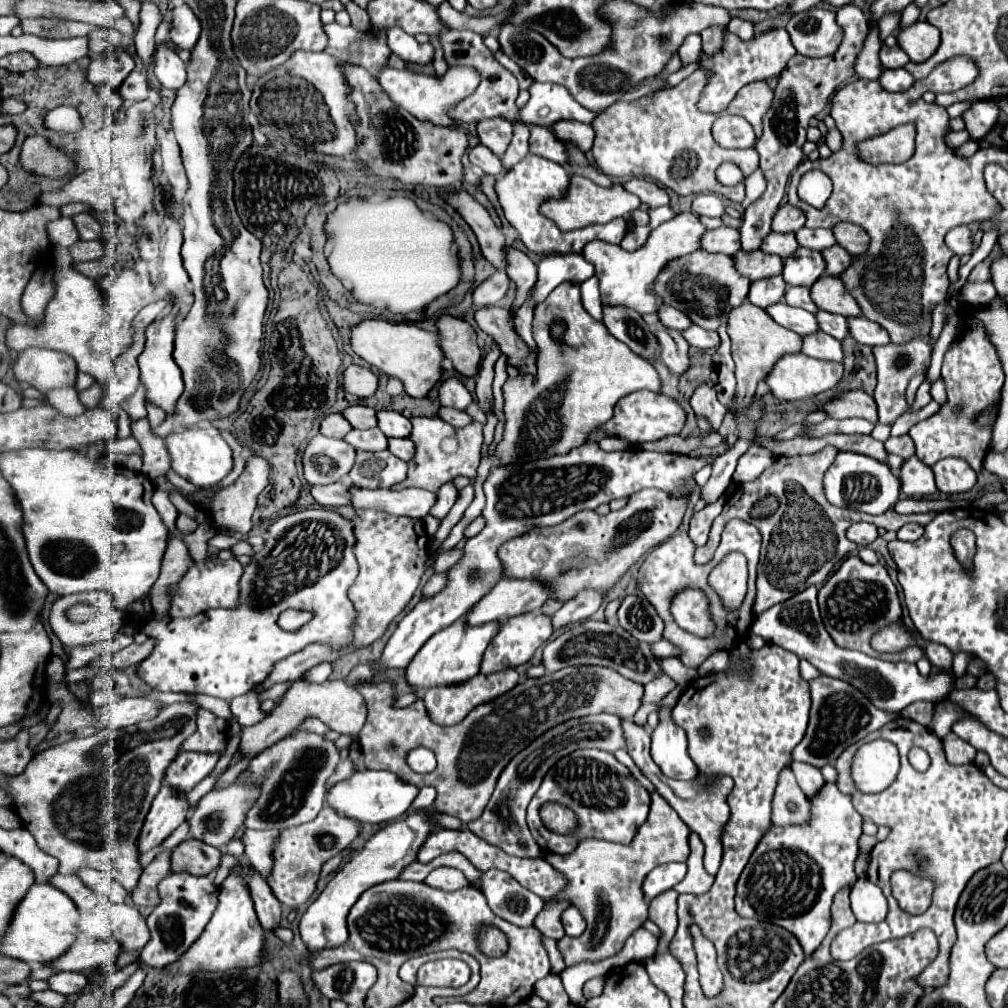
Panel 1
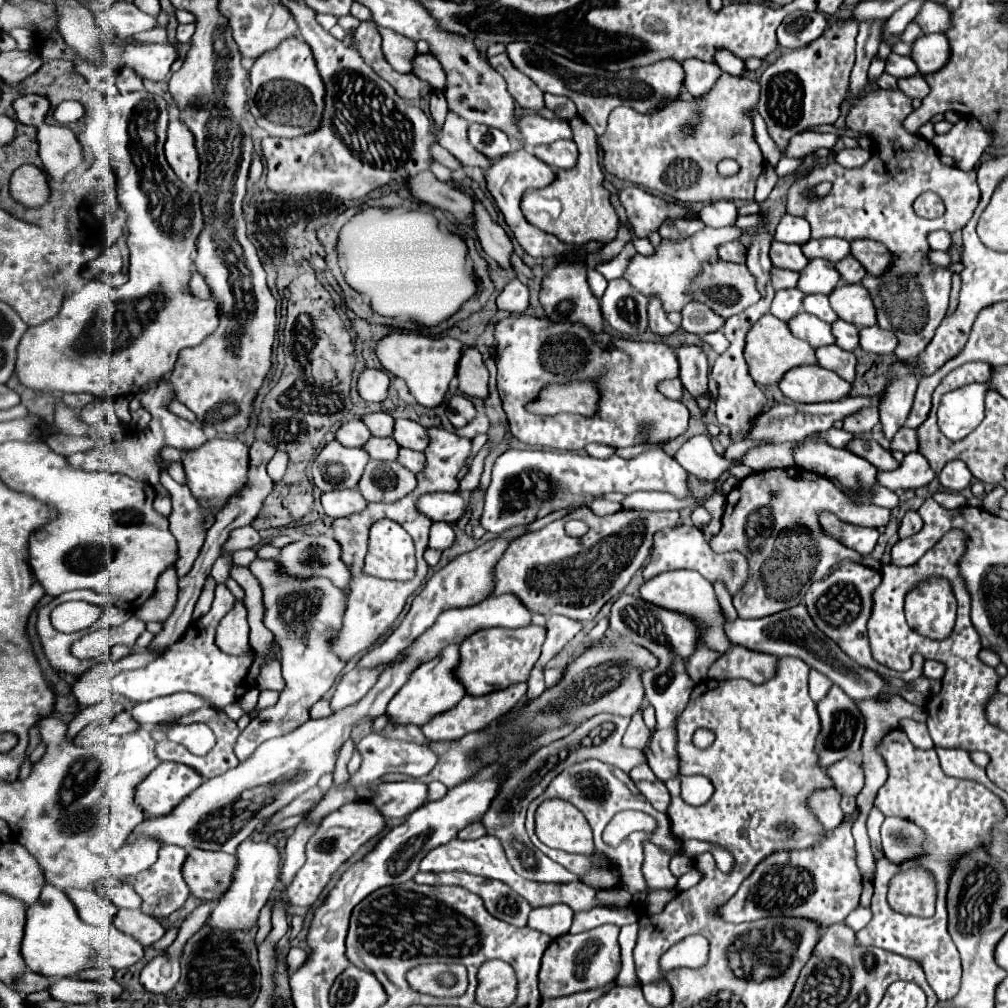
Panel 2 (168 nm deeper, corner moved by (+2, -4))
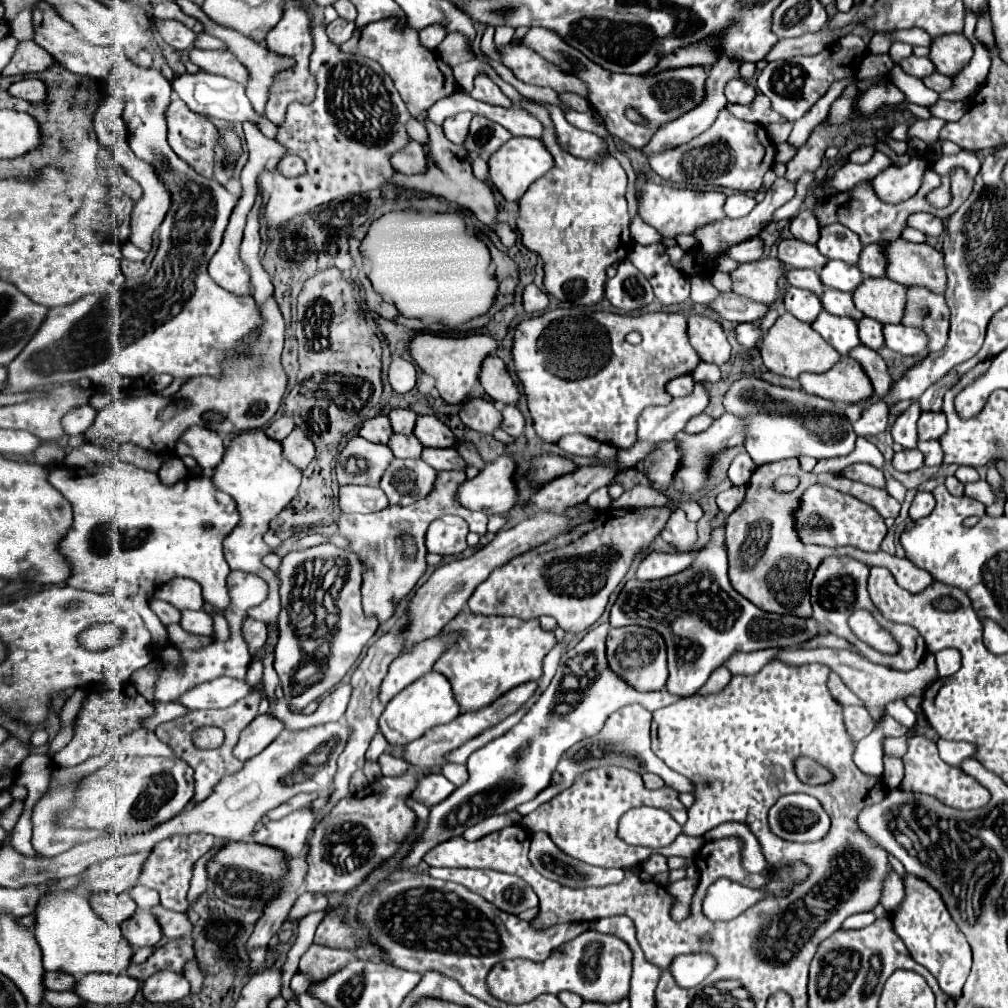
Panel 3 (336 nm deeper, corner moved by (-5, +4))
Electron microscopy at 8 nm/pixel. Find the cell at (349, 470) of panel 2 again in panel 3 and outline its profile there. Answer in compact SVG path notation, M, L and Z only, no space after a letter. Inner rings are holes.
M361 436L347 440L335 464L339 484L377 486L385 466L393 460L393 452L385 444L373 444Z

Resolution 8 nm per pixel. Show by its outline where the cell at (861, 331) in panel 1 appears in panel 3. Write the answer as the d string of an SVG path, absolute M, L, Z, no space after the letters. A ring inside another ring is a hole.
M885 324L883 326L883 336L885 336L885 346L911 356L911 354L919 354L927 348L927 336L925 332L911 328L911 326L903 326L903 324Z

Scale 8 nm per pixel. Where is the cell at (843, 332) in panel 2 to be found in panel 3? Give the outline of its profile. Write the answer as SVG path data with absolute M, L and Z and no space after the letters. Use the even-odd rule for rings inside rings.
M861 318L857 322L859 326L859 340L873 348L873 350L879 350L883 346L883 334L881 334L881 324L873 318Z

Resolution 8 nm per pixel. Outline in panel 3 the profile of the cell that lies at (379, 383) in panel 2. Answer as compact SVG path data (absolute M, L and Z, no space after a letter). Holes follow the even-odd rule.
M395 356L391 360L389 370L387 370L389 384L399 394L405 394L405 392L409 392L415 386L415 374L417 374L415 364L413 362L407 362L407 360L399 358L399 356Z

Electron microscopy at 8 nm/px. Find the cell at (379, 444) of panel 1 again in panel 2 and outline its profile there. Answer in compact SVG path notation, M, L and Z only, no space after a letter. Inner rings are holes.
M370 438L364 448L374 460L396 460L400 450L394 438Z

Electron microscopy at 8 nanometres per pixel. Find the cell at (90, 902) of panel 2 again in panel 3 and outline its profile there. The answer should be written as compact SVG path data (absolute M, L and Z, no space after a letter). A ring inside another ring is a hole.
M93 892L93 894L89 894L89 904L105 922L113 922L113 924L121 924L137 908L137 904L129 898L127 892L123 892L123 894Z

